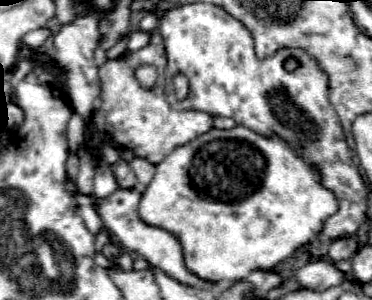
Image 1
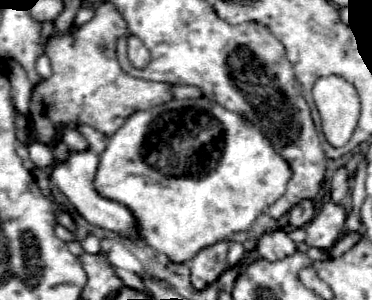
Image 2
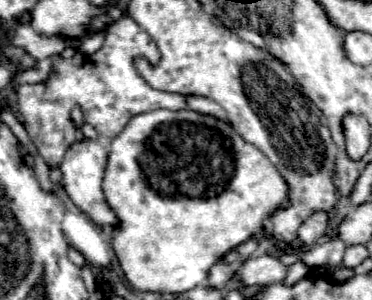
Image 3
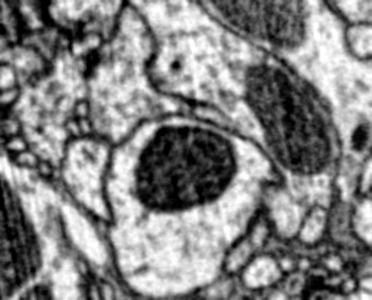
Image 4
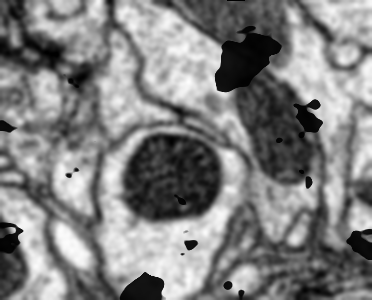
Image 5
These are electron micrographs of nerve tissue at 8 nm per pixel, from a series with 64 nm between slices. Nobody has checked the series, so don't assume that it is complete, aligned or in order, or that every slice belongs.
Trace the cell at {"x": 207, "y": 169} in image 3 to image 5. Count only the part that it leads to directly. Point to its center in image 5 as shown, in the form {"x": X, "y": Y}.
{"x": 166, "y": 196}

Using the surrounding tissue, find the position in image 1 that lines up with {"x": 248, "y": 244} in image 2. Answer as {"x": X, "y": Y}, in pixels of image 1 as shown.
{"x": 285, "y": 275}

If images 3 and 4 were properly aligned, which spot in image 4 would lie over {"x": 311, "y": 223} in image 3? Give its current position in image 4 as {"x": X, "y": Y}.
{"x": 312, "y": 224}

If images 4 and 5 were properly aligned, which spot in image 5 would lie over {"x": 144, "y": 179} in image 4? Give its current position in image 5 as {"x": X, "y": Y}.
{"x": 135, "y": 184}

